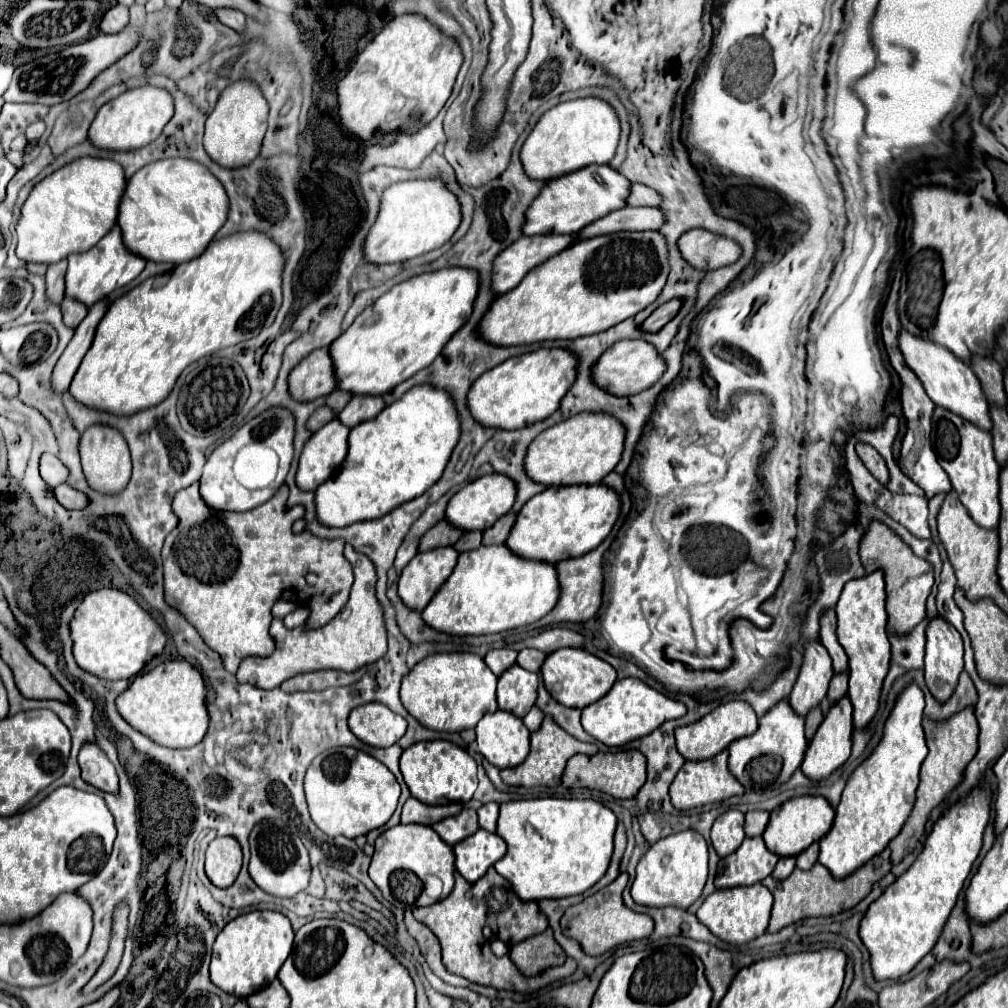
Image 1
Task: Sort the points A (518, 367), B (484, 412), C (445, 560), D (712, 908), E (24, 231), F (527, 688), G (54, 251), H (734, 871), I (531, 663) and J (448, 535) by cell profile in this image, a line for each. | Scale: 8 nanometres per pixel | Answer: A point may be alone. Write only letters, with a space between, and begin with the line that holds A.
A B
C
D
E G
F
H
I
J

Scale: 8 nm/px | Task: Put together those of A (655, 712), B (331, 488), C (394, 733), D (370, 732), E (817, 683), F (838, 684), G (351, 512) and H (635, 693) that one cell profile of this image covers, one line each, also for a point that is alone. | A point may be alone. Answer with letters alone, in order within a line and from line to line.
A H
B G
C D
E
F

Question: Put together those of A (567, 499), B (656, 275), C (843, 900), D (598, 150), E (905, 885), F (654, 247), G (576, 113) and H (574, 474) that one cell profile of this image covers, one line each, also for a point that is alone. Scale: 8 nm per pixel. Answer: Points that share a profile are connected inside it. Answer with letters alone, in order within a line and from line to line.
A
B F
C
D G
E
H

